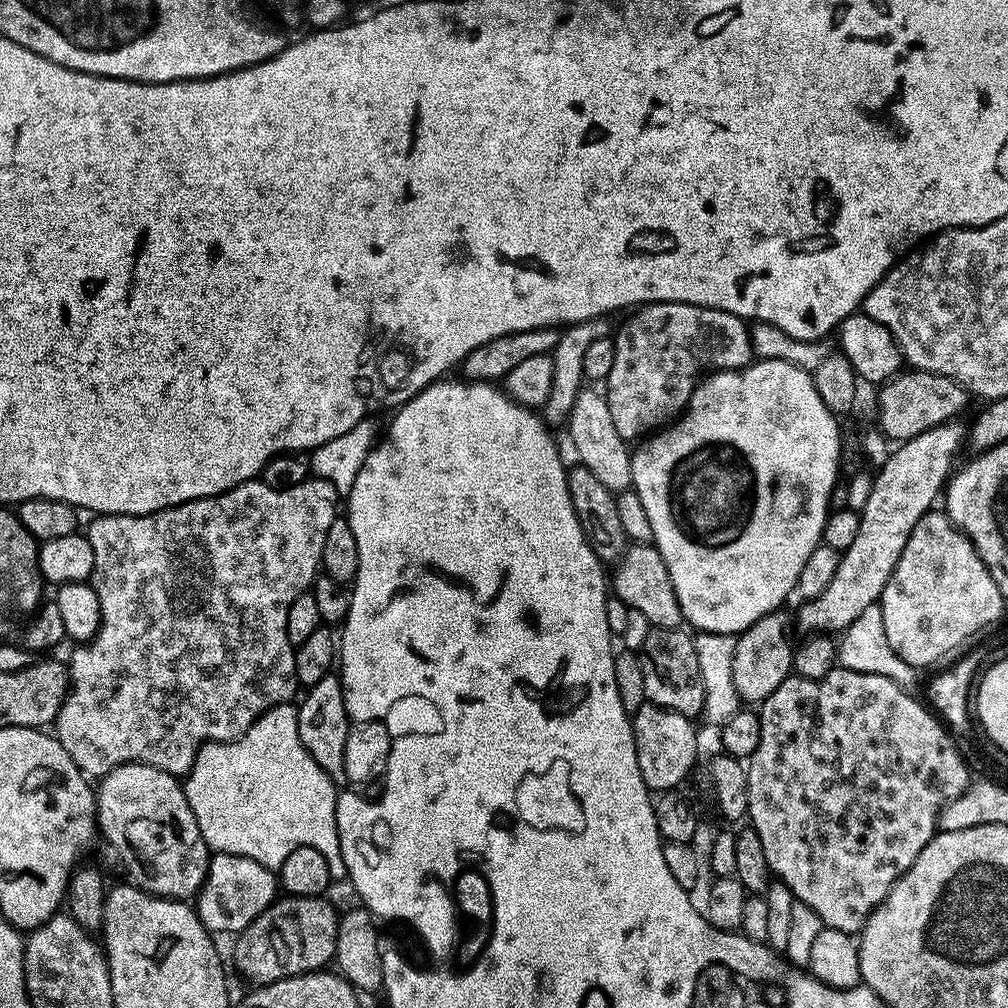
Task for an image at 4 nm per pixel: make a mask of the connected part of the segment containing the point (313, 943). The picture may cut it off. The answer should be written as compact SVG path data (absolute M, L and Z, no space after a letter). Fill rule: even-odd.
M285 895L239 932L232 948L232 960L237 970L256 986L318 972L336 959L339 925L338 911L328 898Z

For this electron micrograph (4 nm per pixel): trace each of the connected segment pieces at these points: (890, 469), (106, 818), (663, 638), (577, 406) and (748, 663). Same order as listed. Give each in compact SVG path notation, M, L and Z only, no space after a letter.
M963 419L948 420L944 424L934 426L914 438L903 441L897 450L889 451L888 460L885 464L879 465L877 476L871 477L872 489L866 498L863 509L860 512L860 529L858 538L854 538L850 550L842 553L838 562L838 574L834 574L834 579L830 581L830 586L818 594L818 598L805 600L799 606L796 616L794 612L794 624L804 631L804 634L840 634L844 629L866 610L866 606L879 601L882 590L886 582L892 577L894 566L898 566L898 558L902 558L902 550L906 550L906 542L918 526L918 522L928 512L933 511L938 497L945 491L946 485L950 479L950 473L953 471L952 459L956 456L956 451L966 444L966 424Z
M120 764L105 776L99 777L95 794L99 835L103 839L105 836L112 843L117 858L128 871L127 879L131 883L166 900L187 901L199 893L204 879L208 877L210 849L202 838L202 830L198 830L198 822L194 818L194 810L190 810L190 802L186 802L184 785L177 777L149 764Z
M652 628L646 634L644 647L638 653L642 666L642 682L646 682L645 701L657 704L659 708L669 708L689 718L701 715L705 697L703 693L702 673L698 666L698 653L691 635L687 636L680 628Z
M584 386L576 393L576 401L566 421L568 436L580 455L579 463L590 470L590 474L594 474L594 478L598 478L606 490L617 494L629 491L632 488L632 452L629 441L623 440L618 430L614 430L607 395L603 391L595 392L592 388L595 387Z
M773 610L758 618L747 630L735 637L736 645L733 654L734 688L741 701L748 706L759 706L764 703L782 682L793 675L792 653L794 640L788 637L790 616L784 610Z

